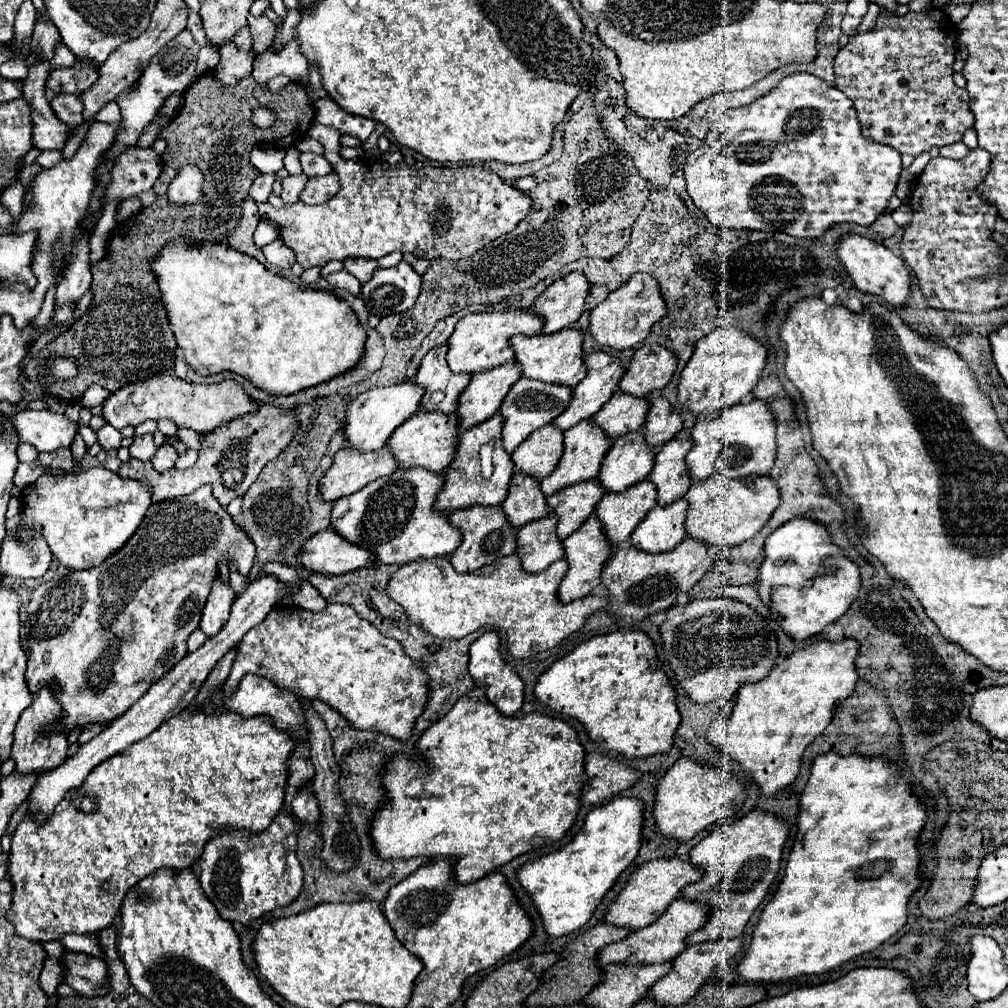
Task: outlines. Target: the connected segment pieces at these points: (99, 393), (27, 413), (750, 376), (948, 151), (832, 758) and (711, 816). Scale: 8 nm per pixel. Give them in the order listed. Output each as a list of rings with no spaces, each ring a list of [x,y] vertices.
[[[90,386],[90,388],[84,392],[84,396],[80,398],[80,404],[86,406],[86,408],[94,408],[94,406],[102,404],[108,394],[110,394],[110,392],[104,390],[102,386]]]
[[[20,410],[12,416],[12,426],[18,438],[32,444],[38,452],[54,452],[70,446],[78,432],[74,422],[50,410]]]
[[[724,326],[696,342],[696,350],[678,380],[678,402],[694,416],[718,416],[726,406],[740,404],[748,398],[760,380],[766,364],[766,348],[744,330]]]
[[[954,142],[954,144],[948,144],[944,148],[940,148],[940,156],[944,158],[954,158],[954,160],[960,160],[968,154],[968,146],[964,142]]]
[[[834,752],[830,754],[822,754],[812,762],[812,770],[810,770],[810,778],[802,790],[800,796],[800,804],[798,804],[798,834],[796,834],[796,842],[792,846],[792,852],[788,856],[788,864],[786,864],[786,876],[782,878],[782,882],[778,884],[776,894],[770,898],[770,902],[764,906],[760,920],[754,928],[752,934],[752,942],[748,952],[744,954],[744,958],[738,962],[738,974],[748,980],[748,982],[780,982],[780,980],[788,980],[788,978],[798,978],[798,976],[810,976],[810,974],[824,974],[830,972],[834,968],[838,968],[842,962],[860,956],[864,952],[876,950],[882,942],[886,942],[892,934],[896,934],[904,924],[906,924],[906,904],[910,894],[920,886],[920,878],[918,878],[918,850],[916,850],[916,838],[924,826],[926,820],[926,812],[922,808],[922,804],[916,800],[916,796],[912,794],[910,786],[898,776],[896,768],[892,764],[888,764],[882,758],[864,758],[858,754],[850,754],[850,756],[838,756]]]
[[[680,758],[658,782],[656,796],[654,796],[654,818],[656,818],[656,834],[658,836],[668,836],[670,840],[678,842],[688,842],[692,840],[698,832],[706,830],[714,822],[736,814],[742,804],[744,804],[744,790],[742,784],[724,768],[700,768],[700,764],[692,762],[692,758]]]

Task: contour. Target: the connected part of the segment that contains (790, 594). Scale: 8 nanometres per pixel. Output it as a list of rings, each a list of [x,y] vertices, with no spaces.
[[[794,518],[774,530],[764,544],[764,562],[758,574],[758,588],[770,588],[770,608],[780,616],[780,628],[794,640],[802,642],[820,634],[828,624],[836,622],[854,602],[860,586],[858,566],[842,554],[842,550],[828,542],[824,526],[816,526],[810,518]]]

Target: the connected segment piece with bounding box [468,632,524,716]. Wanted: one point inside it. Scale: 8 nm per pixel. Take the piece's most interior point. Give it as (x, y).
(505, 690)

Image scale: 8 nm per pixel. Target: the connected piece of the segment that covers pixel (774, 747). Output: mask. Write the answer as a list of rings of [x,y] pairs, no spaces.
[[[840,640],[840,642],[814,642],[790,656],[780,656],[774,664],[774,670],[760,682],[744,684],[736,692],[736,706],[728,720],[726,734],[718,734],[718,728],[708,728],[706,740],[726,752],[758,786],[762,796],[776,796],[784,788],[788,788],[800,770],[800,758],[804,748],[828,726],[832,714],[838,706],[838,700],[848,698],[854,692],[858,682],[858,674],[854,668],[854,658],[858,654],[856,640]]]

